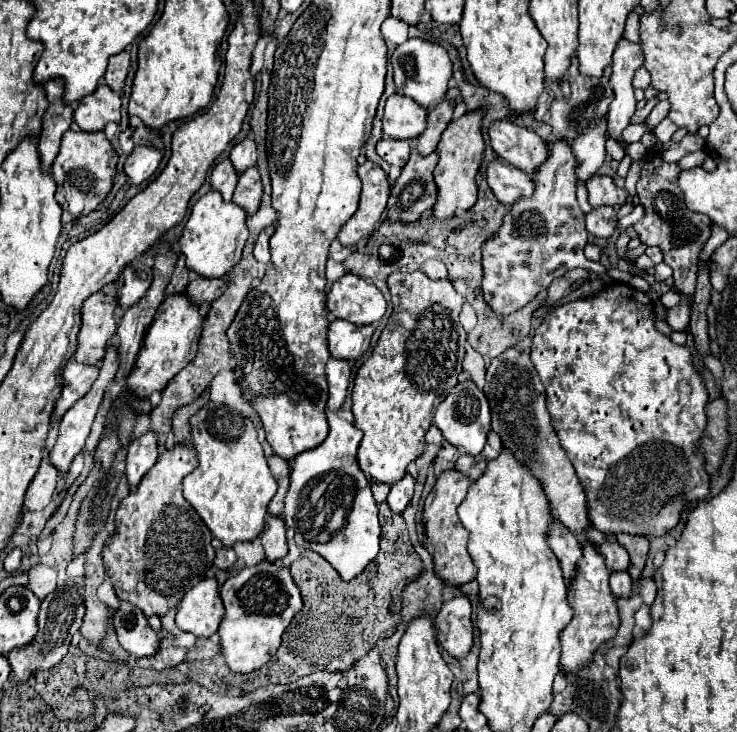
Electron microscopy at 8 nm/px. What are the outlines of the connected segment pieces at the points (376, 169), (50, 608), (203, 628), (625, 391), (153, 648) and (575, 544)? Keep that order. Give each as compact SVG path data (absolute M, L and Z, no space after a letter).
M367 160L365 164L361 164L359 178L363 182L359 210L353 214L353 218L343 226L343 230L337 236L337 240L343 246L355 246L359 240L369 238L375 232L377 222L383 218L387 198L391 192L387 174L375 162Z
M63 586L59 590L55 590L53 594L49 594L43 602L41 602L41 610L39 610L39 632L35 636L35 640L23 648L15 648L15 652L11 652L9 664L13 670L13 678L21 684L25 684L35 672L39 670L49 670L55 664L61 662L61 658L67 654L69 644L73 634L81 628L81 620L85 614L85 604L81 600L81 596L77 594L75 586Z
M205 578L183 596L175 622L185 632L209 638L219 630L223 616L225 608L219 596L219 582L215 578Z
M617 284L611 288L603 288L593 298L583 298L577 302L567 302L559 306L557 310L549 312L541 326L535 330L533 344L531 344L531 362L535 370L541 376L541 382L547 390L547 410L551 414L553 428L561 440L563 450L567 452L567 458L575 466L575 472L579 476L579 482L585 488L587 494L587 508L591 508L591 522L593 526L603 534L633 534L633 536L665 536L671 532L679 520L681 512L693 504L709 498L709 474L705 470L705 456L701 452L695 452L705 428L707 428L707 414L705 406L709 402L705 384L701 376L695 372L691 364L691 352L685 346L677 346L669 340L669 336L655 330L655 306L653 300L633 286Z
M121 600L121 606L113 612L113 628L117 632L119 644L135 658L151 656L159 650L159 636L147 624L143 610L131 602Z
M555 520L555 524L551 526L551 532L549 532L549 544L551 544L555 556L559 558L565 580L569 582L577 572L577 562L579 562L581 550L583 550L581 542L577 540L577 536L571 536L571 532L567 532L567 528L563 528L563 524L559 524L559 520Z

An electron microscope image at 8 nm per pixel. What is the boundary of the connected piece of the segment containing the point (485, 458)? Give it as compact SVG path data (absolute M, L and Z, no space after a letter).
M488 444L485 445L483 451L477 456L471 456L471 454L461 454L459 456L459 460L457 460L457 470L461 472L461 474L465 474L467 478L471 478L471 480L477 480L481 474L483 474L483 470L485 470L485 466L487 464L497 458L499 452L495 451Z

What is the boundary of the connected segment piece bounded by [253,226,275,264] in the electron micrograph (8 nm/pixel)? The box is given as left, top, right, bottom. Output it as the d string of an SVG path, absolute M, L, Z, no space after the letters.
M273 226L265 228L265 230L259 234L257 242L255 242L253 256L255 256L257 262L261 262L261 264L267 264L267 262L269 262L269 238L273 236L273 230L275 230Z

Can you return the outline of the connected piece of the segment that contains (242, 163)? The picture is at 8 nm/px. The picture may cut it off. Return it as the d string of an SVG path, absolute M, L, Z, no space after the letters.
M245 138L241 142L237 142L231 150L231 162L235 164L237 172L245 172L247 168L255 166L257 162L257 144L253 138Z

